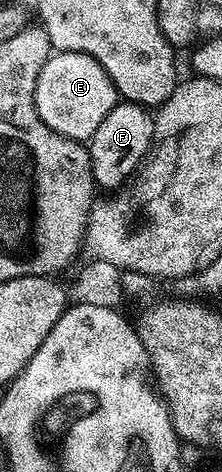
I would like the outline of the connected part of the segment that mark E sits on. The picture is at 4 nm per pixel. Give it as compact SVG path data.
M53 52L42 67L36 84L36 110L54 131L81 143L92 140L94 131L118 104L118 94L108 72L85 53Z

